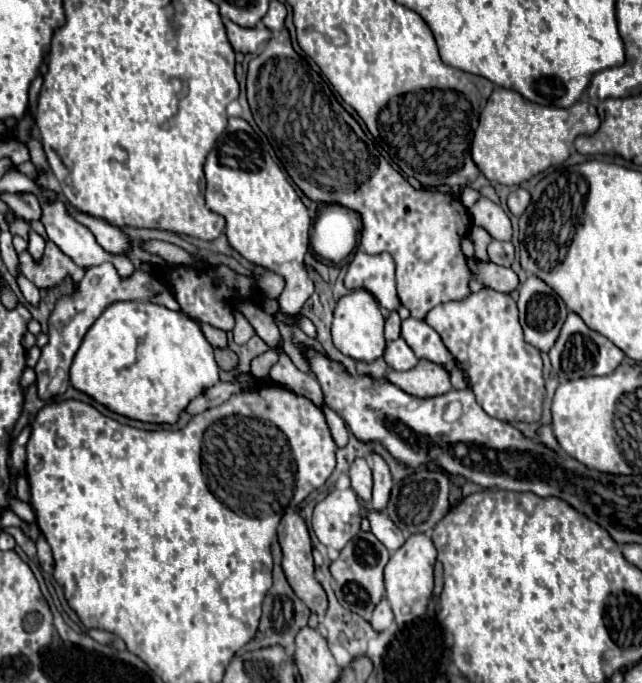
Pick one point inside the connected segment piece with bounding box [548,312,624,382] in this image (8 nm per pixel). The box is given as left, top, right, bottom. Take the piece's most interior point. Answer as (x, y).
(579, 351)

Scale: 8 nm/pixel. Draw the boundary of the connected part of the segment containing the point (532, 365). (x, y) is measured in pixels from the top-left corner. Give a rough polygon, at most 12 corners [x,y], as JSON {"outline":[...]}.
{"outline":[[510,294],[434,306],[482,410],[538,422],[542,358]]}

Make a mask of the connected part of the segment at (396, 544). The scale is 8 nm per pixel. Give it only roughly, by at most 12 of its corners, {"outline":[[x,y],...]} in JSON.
{"outline":[[368,510],[372,534],[398,550],[406,538],[386,516]]}

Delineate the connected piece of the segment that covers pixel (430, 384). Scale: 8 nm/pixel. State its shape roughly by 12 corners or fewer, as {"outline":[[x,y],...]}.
{"outline":[[420,360],[386,378],[404,392],[432,398],[452,390],[446,368]]}

